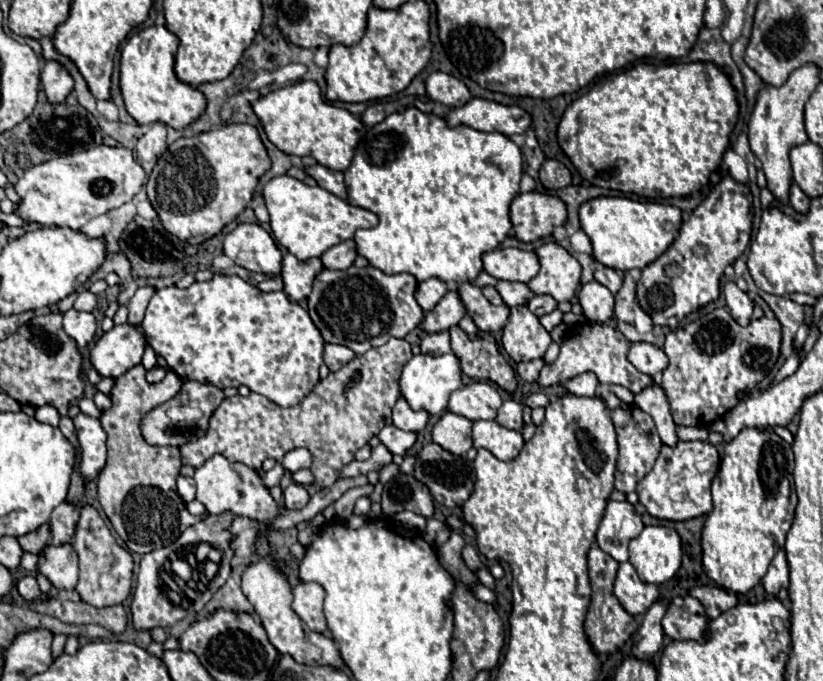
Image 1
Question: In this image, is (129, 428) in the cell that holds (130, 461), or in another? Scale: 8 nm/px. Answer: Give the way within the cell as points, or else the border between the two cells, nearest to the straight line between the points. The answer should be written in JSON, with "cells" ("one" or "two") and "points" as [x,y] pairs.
{"cells":"one","points":[[124,455]]}

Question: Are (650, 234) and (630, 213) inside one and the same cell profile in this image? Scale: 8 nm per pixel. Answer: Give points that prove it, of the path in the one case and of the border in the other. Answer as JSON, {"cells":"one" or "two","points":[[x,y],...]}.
{"cells":"one","points":[[649,234]]}

